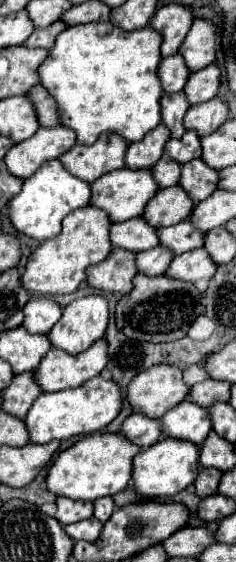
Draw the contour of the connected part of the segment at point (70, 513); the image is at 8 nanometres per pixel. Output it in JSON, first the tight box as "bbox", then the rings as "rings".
{"bbox":[56,497,94,525],"rings":[[[58,497],[56,505],[58,505],[56,519],[62,525],[88,519],[88,517],[92,517],[92,511],[94,511],[90,501],[72,501],[72,499],[66,499],[66,497]]]}

